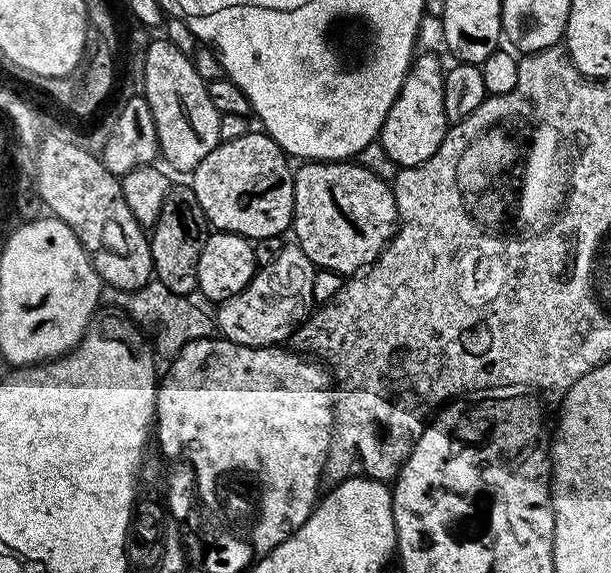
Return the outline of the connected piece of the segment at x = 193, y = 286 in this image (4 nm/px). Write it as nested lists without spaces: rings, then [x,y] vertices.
[[[170,185],[167,196],[163,196],[163,208],[159,208],[159,220],[149,234],[149,247],[155,278],[162,281],[173,293],[192,295],[197,290],[199,252],[211,233],[209,221],[205,219],[199,200],[195,200],[192,185]]]

